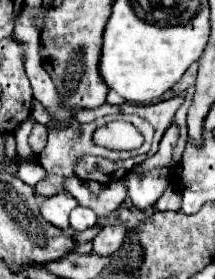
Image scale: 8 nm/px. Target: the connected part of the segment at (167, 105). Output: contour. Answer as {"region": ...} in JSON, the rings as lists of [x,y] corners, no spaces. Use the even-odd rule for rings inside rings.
{"region":[[[174,96],[174,98],[170,98],[170,100],[162,100],[162,102],[156,102],[156,104],[150,104],[150,106],[122,104],[122,106],[114,108],[114,112],[138,114],[138,116],[142,116],[144,120],[148,120],[148,122],[156,128],[152,150],[146,154],[146,156],[152,156],[152,154],[156,154],[156,150],[158,150],[158,142],[162,140],[162,136],[164,136],[166,128],[174,122],[174,114],[176,114],[176,110],[182,106],[182,102],[184,102],[184,98],[182,98],[182,96]]]}

